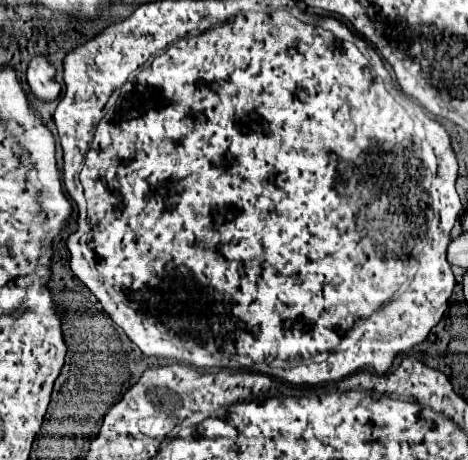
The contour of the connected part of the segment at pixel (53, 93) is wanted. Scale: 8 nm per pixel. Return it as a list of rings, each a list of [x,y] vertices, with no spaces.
[[[36,55],[28,65],[26,77],[28,77],[28,85],[32,93],[38,99],[52,101],[60,95],[60,83],[56,81],[56,69],[46,57]]]

